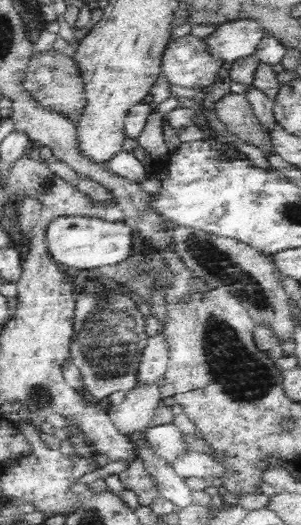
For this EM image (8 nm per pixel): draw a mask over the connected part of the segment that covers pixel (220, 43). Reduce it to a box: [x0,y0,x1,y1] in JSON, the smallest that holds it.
[203,19,264,63]

